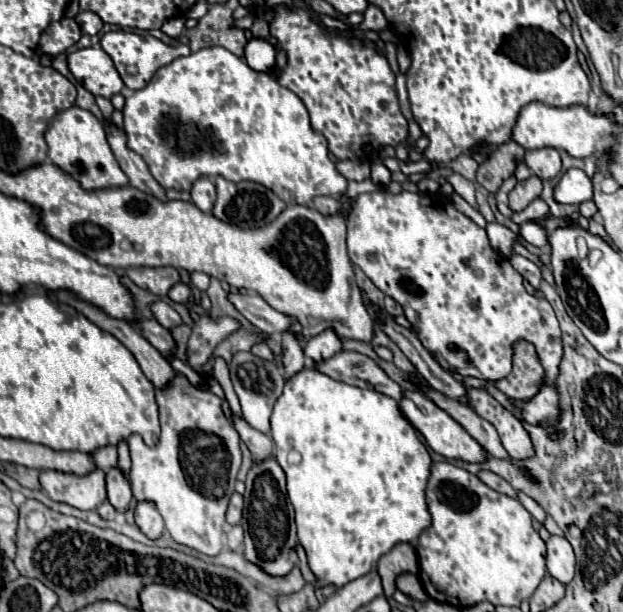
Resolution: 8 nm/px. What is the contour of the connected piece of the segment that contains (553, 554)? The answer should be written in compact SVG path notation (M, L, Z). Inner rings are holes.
M551 535L547 541L547 573L564 585L575 575L575 553L565 537Z

